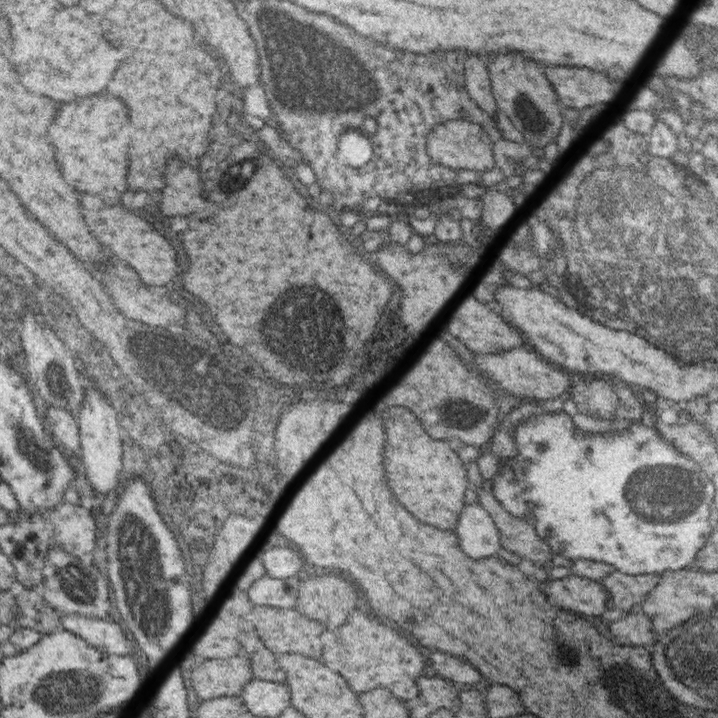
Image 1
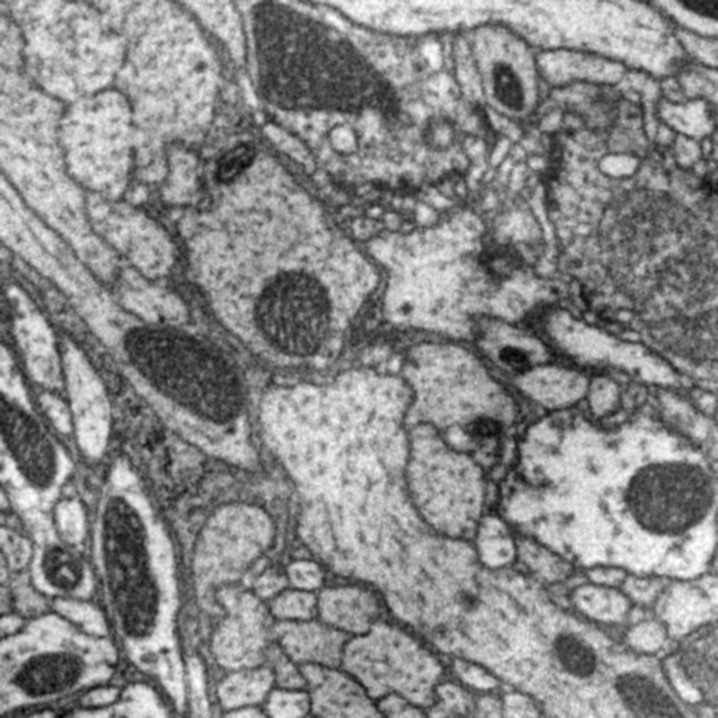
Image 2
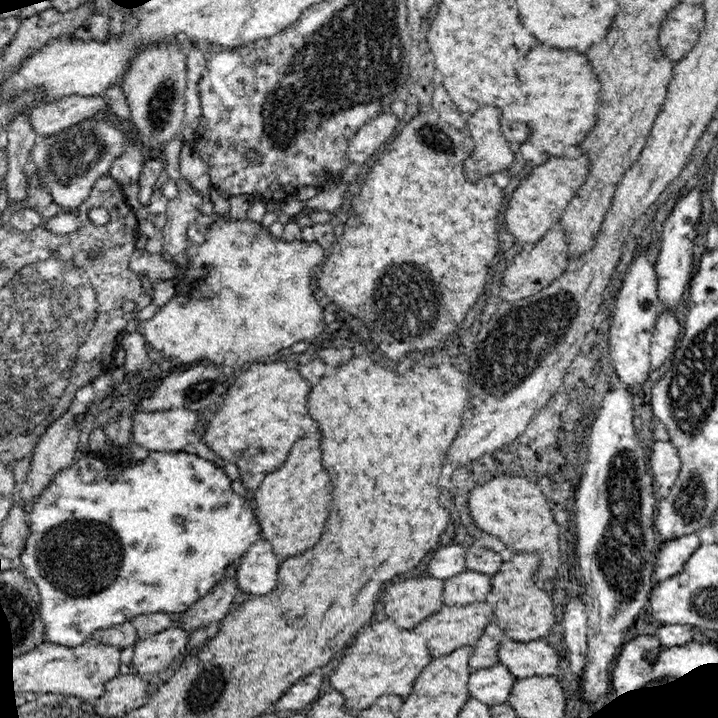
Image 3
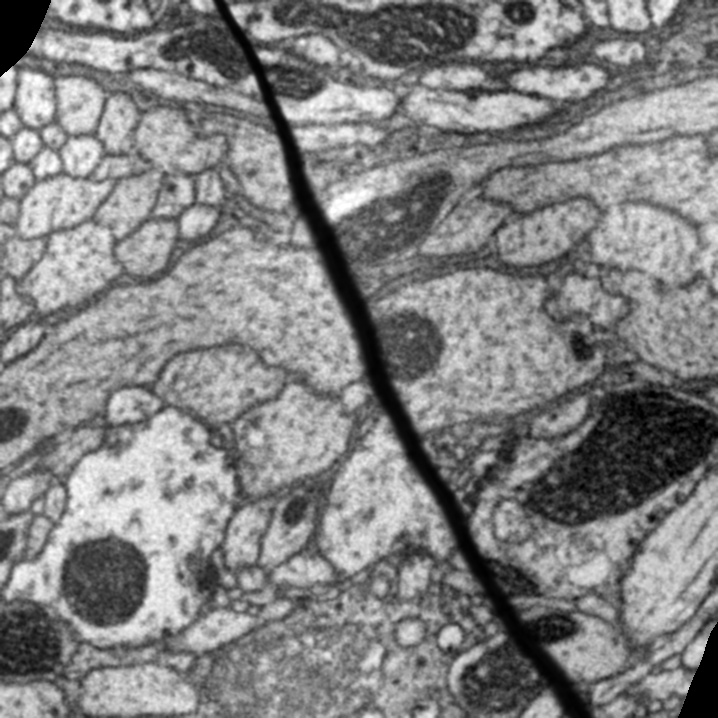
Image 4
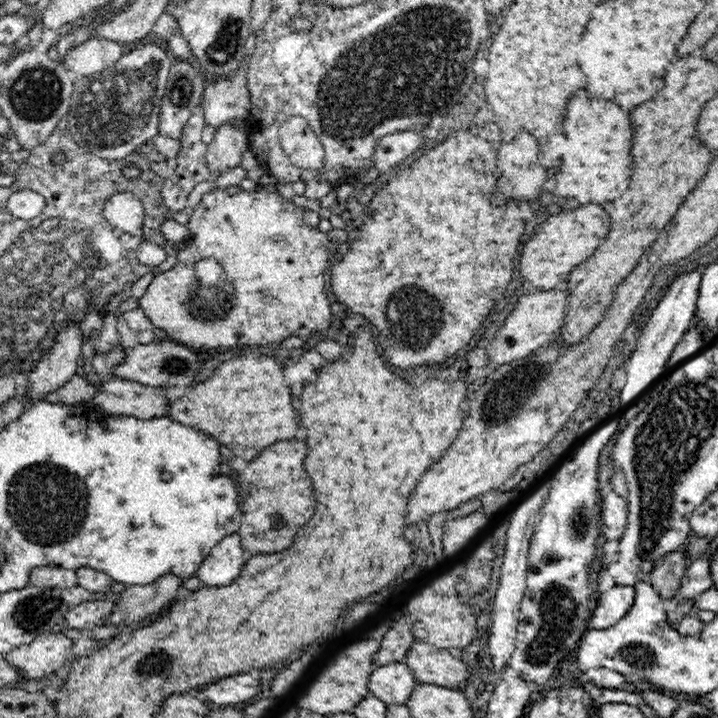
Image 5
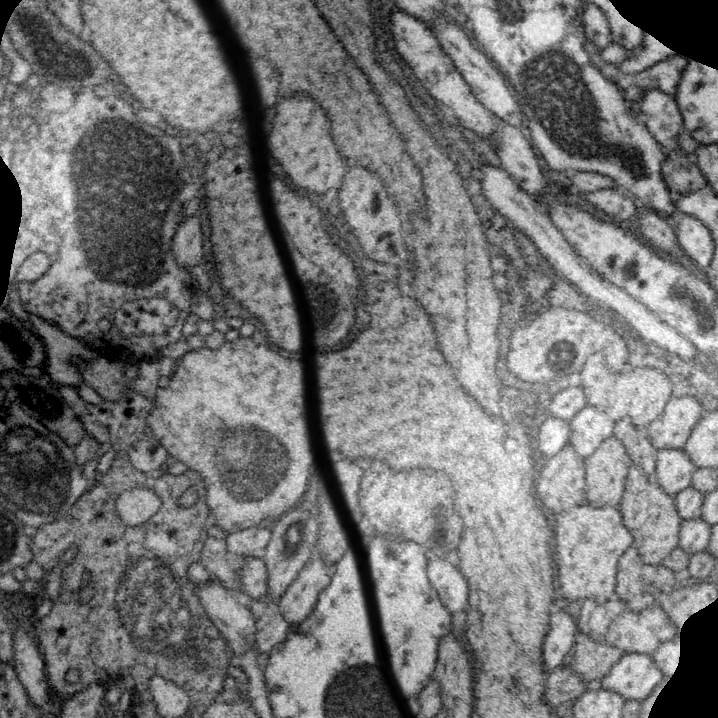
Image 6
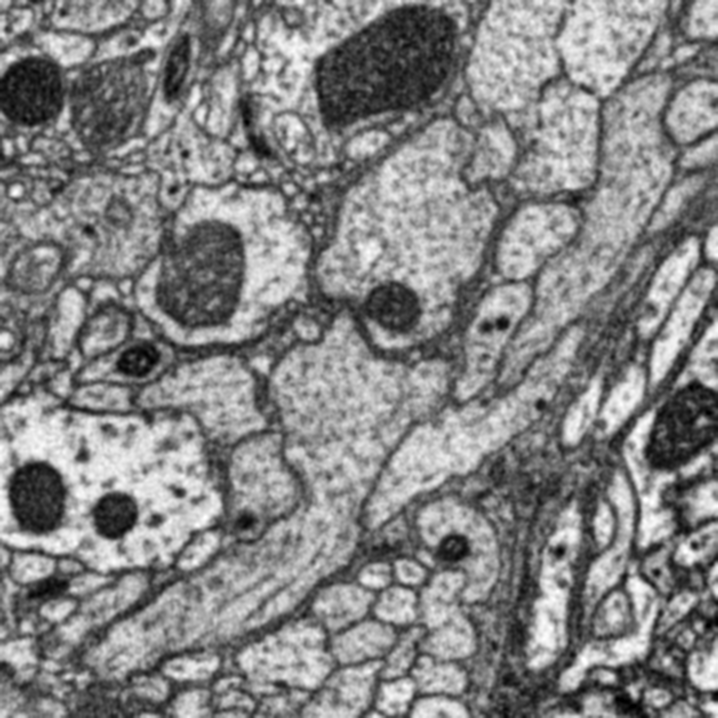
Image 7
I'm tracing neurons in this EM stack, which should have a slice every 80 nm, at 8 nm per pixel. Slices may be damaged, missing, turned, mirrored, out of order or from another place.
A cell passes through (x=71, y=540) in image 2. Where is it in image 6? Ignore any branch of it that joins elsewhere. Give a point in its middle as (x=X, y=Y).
(x=610, y=202)

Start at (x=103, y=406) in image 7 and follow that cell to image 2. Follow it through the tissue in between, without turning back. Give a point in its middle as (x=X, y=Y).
(x=555, y=386)

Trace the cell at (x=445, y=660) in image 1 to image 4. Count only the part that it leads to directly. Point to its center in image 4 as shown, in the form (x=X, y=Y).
(x=26, y=336)

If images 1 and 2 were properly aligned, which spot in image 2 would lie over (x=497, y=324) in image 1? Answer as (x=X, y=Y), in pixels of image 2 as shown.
(x=512, y=336)

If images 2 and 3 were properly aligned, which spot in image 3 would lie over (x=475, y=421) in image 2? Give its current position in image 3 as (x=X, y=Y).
(x=257, y=443)

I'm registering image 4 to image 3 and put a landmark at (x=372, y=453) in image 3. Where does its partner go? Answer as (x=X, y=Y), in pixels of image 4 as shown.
(x=297, y=309)

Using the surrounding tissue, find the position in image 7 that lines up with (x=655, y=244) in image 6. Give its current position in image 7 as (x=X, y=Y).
(x=595, y=580)

